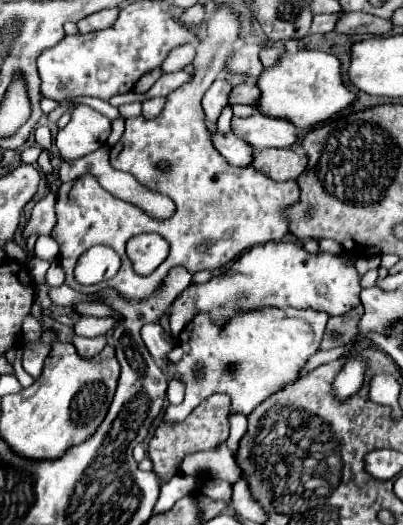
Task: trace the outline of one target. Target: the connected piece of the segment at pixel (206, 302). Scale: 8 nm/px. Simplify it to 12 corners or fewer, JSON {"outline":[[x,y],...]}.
{"outline":[[266,242],[188,286],[172,336],[198,314],[256,306],[342,316],[360,304],[356,258]]}

